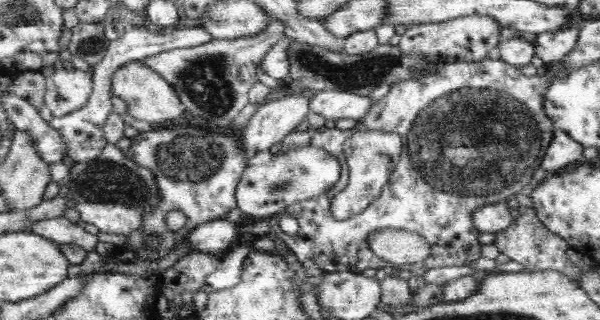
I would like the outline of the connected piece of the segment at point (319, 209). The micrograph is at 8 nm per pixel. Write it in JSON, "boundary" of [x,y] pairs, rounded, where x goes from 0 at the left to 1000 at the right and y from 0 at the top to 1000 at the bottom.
{"boundary":[[[812,178],[795,194],[743,197],[735,203],[728,225],[712,231],[702,250],[650,266],[648,291],[623,322],[610,366],[595,375],[590,403],[578,409],[538,391],[528,403],[512,397],[510,409],[488,406],[452,466],[453,484],[478,478],[492,459],[525,453],[545,466],[565,503],[572,503],[577,497],[572,484],[577,434],[590,409],[625,403],[658,413],[668,428],[670,491],[648,550],[635,609],[605,666],[568,691],[555,675],[552,653],[555,616],[572,591],[572,578],[562,578],[545,603],[545,616],[527,616],[505,634],[488,638],[472,659],[498,694],[500,716],[492,734],[485,738],[467,716],[465,669],[448,684],[450,728],[462,738],[462,750],[472,753],[483,784],[488,784],[507,838],[532,838],[540,850],[585,847],[593,856],[607,841],[635,841],[640,828],[647,828],[615,775],[612,747],[622,728],[635,716],[695,728],[715,763],[715,797],[700,819],[660,834],[685,847],[692,859],[690,878],[695,888],[707,884],[708,853],[725,834],[782,828],[785,816],[802,809],[803,763],[798,756],[798,741],[803,722],[792,706],[788,666],[808,641],[833,638],[853,622],[872,597],[875,578],[892,572],[885,541],[902,522],[928,400],[907,334],[912,291],[925,253],[925,238],[915,216],[910,216],[907,234],[897,228],[897,234],[875,238],[862,209],[835,181]]]}

